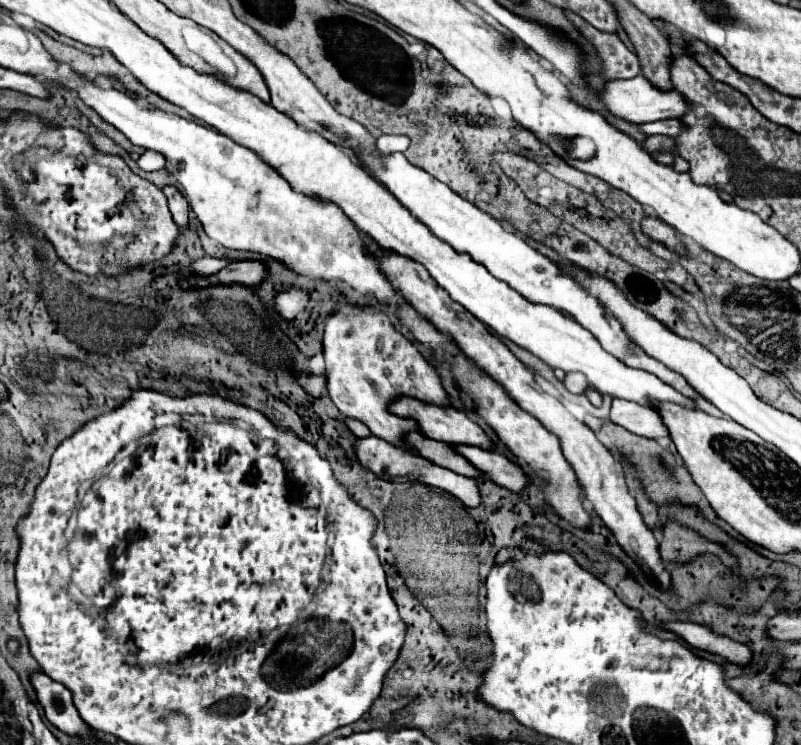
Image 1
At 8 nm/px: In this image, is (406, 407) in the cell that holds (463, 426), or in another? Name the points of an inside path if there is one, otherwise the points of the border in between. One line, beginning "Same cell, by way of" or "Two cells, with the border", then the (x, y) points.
Same cell, by way of (444, 419)

